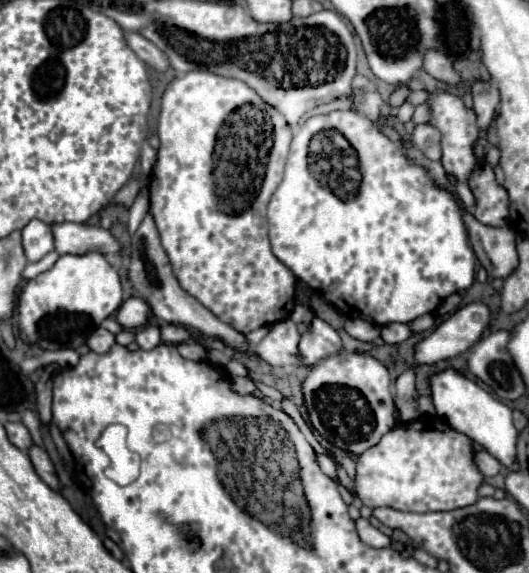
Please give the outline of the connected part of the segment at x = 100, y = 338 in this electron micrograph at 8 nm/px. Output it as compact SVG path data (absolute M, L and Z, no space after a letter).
M98 329L94 331L94 335L90 335L90 339L86 339L86 345L96 353L106 353L114 343L114 335L106 329Z

